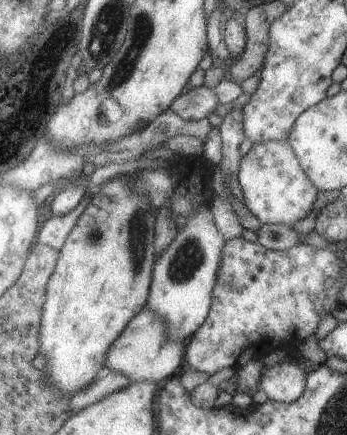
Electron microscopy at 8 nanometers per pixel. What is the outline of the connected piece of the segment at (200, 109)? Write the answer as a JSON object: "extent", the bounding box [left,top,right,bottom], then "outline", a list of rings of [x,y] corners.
{"extent":[169,85,218,121],"outline":[[[201,85],[192,87],[185,94],[178,96],[170,103],[169,109],[182,120],[196,121],[207,118],[218,104],[213,89]]]}

